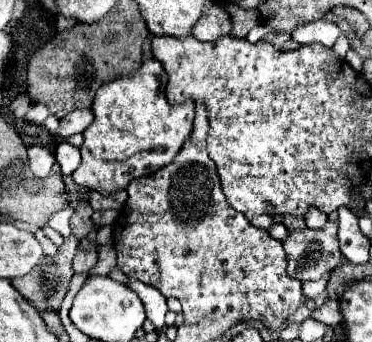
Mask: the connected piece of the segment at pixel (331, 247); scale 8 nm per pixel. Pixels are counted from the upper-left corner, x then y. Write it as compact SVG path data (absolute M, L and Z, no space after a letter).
M327 221L323 229L289 231L283 247L289 263L287 273L301 281L317 281L343 263L337 241L337 221Z

